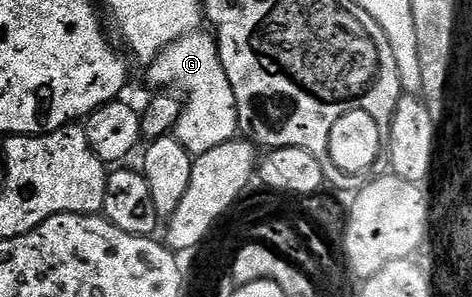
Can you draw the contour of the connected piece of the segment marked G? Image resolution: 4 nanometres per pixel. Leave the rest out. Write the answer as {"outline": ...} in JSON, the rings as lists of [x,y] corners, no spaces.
{"outline":[[[196,31],[177,39],[146,66],[147,77],[156,85],[156,90],[172,89],[185,98],[183,110],[175,119],[173,136],[182,143],[185,151],[191,153],[192,158],[205,155],[205,151],[213,151],[213,147],[221,147],[221,143],[236,140],[239,133],[233,83],[229,83],[229,75],[225,75],[225,67],[221,67],[214,36],[203,32]]]}

